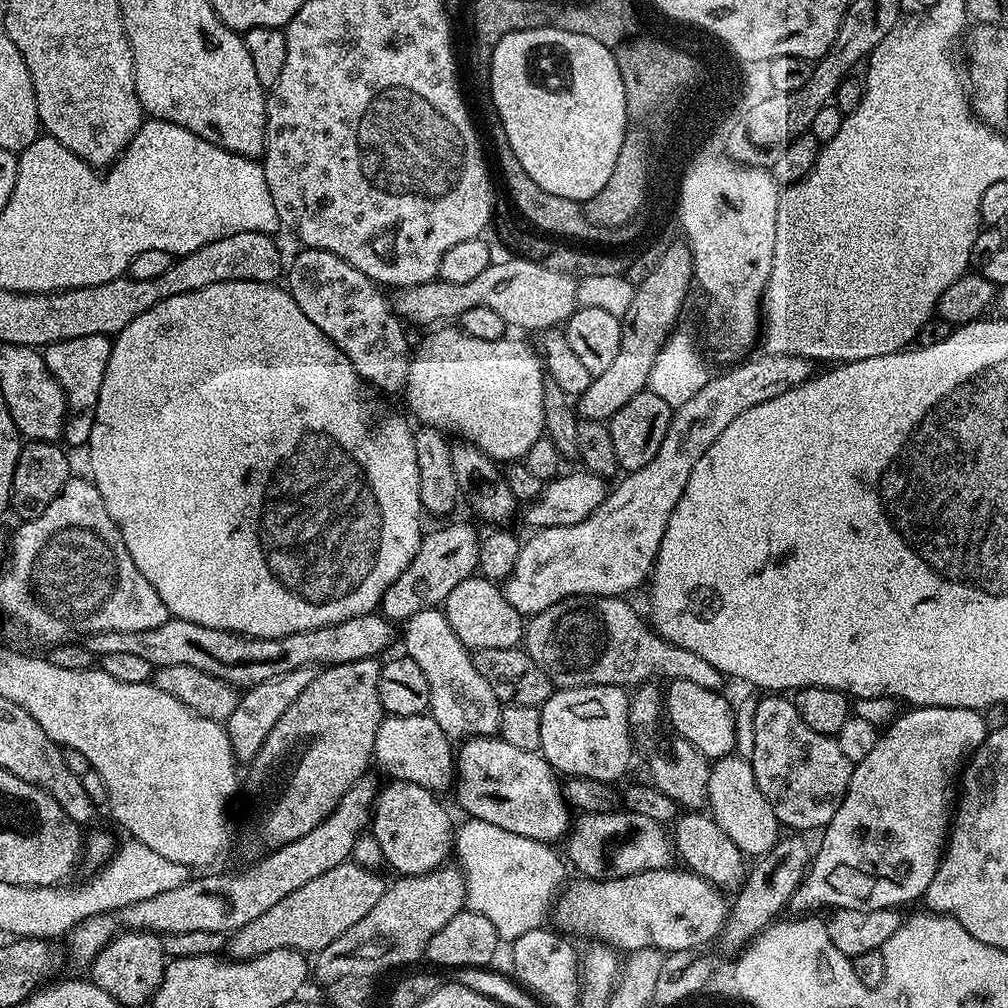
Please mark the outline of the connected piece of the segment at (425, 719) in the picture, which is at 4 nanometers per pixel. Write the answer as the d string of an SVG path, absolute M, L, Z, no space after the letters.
M431 714L418 716L385 715L378 726L376 735L375 763L381 764L392 780L414 782L433 794L441 794L454 784L454 744L453 741L434 722Z

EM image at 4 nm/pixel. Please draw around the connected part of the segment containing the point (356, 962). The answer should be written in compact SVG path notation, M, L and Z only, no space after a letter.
M441 866L421 876L400 876L393 884L391 881L366 918L354 922L346 934L315 953L314 980L327 986L343 976L376 978L387 968L412 964L419 956L423 957L430 938L466 908L464 877L459 867L448 867Z

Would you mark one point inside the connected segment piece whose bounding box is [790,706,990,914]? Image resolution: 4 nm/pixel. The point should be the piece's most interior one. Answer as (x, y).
(883, 845)

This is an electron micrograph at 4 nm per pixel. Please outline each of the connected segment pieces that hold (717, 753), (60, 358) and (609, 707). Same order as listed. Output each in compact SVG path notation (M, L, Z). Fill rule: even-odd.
M671 681L662 696L662 708L666 720L672 723L677 737L685 739L694 749L715 762L733 755L736 746L736 713L733 701L724 697L723 691L706 690L694 682Z
M90 334L86 338L70 338L57 344L47 345L43 349L42 355L46 366L62 386L66 397L66 419L62 440L69 449L83 449L88 443L96 417L98 394L102 390L102 378L106 374L111 353L112 340L98 334Z
M605 684L553 691L552 697L539 705L542 718L540 752L544 759L565 777L581 776L616 782L632 760L629 699L629 693L623 687Z

